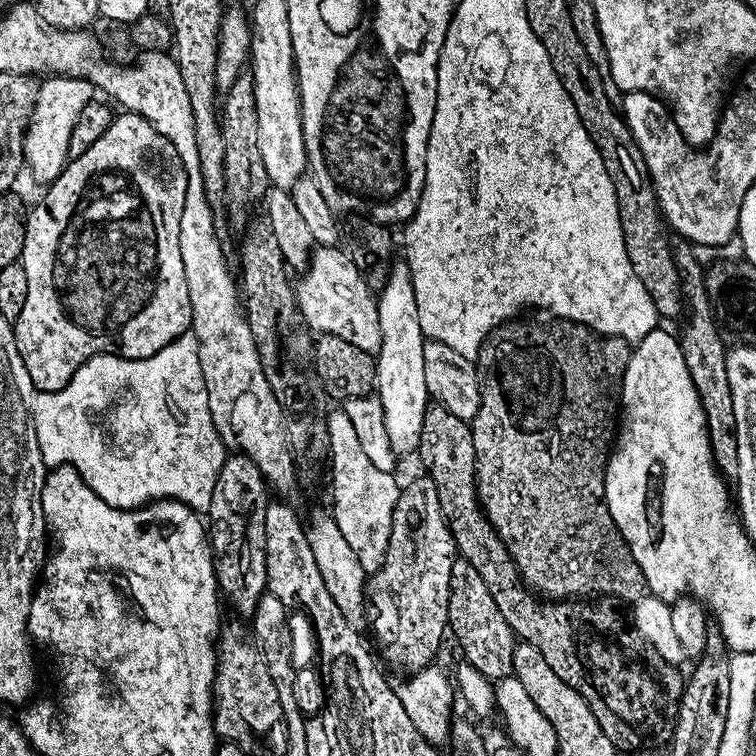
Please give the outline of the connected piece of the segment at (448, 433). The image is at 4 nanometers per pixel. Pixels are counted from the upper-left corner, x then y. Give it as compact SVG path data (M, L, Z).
M433 403L424 411L422 432L418 457L425 464L426 475L434 482L434 490L438 492L438 506L442 508L444 521L450 530L457 553L468 560L471 566L481 572L482 579L489 587L495 605L501 610L513 632L523 643L534 646L542 658L546 658L550 670L558 674L574 691L582 694L582 698L590 706L594 718L598 718L598 726L602 726L602 734L610 738L610 742L618 750L624 748L628 754L635 754L640 748L654 748L661 742L660 736L671 737L672 729L668 722L676 722L680 709L680 694L684 691L685 677L676 673L677 669L661 660L645 642L636 642L637 633L627 623L616 617L616 612L608 602L596 602L592 607L582 606L575 599L545 602L535 598L533 593L522 583L520 573L492 572L491 556L505 555L504 544L500 536L492 529L476 497L476 455L474 454L474 438L472 425L462 418L454 418L450 410L441 404Z

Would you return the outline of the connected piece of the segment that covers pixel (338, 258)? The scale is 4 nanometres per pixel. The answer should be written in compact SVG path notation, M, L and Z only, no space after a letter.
M324 245L315 247L301 275L294 288L297 311L314 330L313 333L345 339L358 350L372 355L380 351L377 299L345 249Z

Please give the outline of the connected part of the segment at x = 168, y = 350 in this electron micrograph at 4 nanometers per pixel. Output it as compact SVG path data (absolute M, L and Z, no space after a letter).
M191 330L183 332L174 342L170 342L162 350L158 350L158 354L154 354L150 358L142 358L141 360L127 360L122 354L101 354L99 356L92 356L80 367L76 373L70 378L70 382L62 390L57 392L42 392L37 391L31 397L30 403L32 405L32 421L34 422L34 430L38 434L38 446L42 450L42 458L45 465L49 469L59 468L61 464L68 464L76 470L80 477L86 482L86 486L90 486L90 490L94 490L94 494L98 494L98 498L102 498L102 502L106 502L111 508L143 508L145 504L151 504L153 500L177 500L182 502L188 508L193 508L197 514L207 514L210 510L210 498L214 495L214 482L218 478L218 474L222 470L226 459L226 449L218 430L214 430L214 422L210 418L210 402L206 398L206 382L202 378L202 362L198 362L198 342L196 335Z

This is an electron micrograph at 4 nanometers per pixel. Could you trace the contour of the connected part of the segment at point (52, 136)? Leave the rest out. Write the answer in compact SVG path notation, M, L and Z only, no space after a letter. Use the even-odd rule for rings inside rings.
M48 78L40 84L40 97L32 111L28 128L24 132L24 162L27 171L32 171L43 182L57 180L70 157L70 130L74 130L74 122L78 122L78 114L82 106L90 99L90 85L86 80L71 78Z

